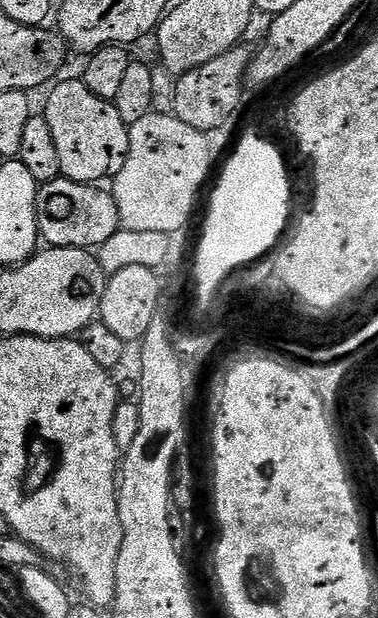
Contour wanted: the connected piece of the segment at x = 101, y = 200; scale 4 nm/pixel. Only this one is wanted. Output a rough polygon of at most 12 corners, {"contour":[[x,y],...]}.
{"contour":[[62,177],[38,193],[40,238],[98,249],[121,229],[112,192]]}

